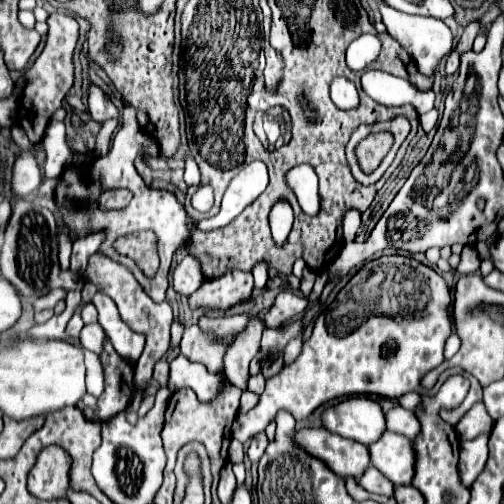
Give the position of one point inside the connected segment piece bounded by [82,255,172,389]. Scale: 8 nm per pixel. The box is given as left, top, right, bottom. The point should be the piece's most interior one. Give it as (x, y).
(137, 310)

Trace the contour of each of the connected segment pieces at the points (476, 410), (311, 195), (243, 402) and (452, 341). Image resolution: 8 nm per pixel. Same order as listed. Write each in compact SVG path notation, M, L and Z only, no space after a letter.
M476 403L456 425L456 433L464 441L464 439L474 439L480 433L488 433L492 431L492 427L494 427L494 419L488 415L482 403Z
M298 165L286 175L288 185L294 189L298 203L306 215L320 213L320 193L318 193L318 177L310 165Z
M248 390L243 391L240 398L239 413L246 413L250 408L254 408L258 403L259 396L249 392Z
M453 332L445 344L444 357L446 360L452 358L458 352L460 344L460 338L456 335L456 332Z

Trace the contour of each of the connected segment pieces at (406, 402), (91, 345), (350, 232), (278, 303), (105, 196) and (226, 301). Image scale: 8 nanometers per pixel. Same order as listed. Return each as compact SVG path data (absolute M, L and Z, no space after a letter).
M409 392L398 398L401 406L412 411L420 404L420 401L421 396L416 392Z
M98 323L84 325L84 329L80 333L80 341L88 351L98 355L102 351L102 343L104 343L104 329Z
M348 209L348 213L344 213L342 217L342 227L346 231L346 241L354 241L356 231L360 227L360 211L358 209Z
M281 291L266 313L266 327L268 329L282 329L290 323L296 315L302 315L308 309L308 299L294 295L292 291Z
M112 189L104 191L100 195L100 209L104 207L105 211L122 210L132 200L132 193L128 189Z
M230 271L218 279L204 281L198 291L190 297L190 307L212 307L230 309L238 303L252 299L252 275L242 271Z

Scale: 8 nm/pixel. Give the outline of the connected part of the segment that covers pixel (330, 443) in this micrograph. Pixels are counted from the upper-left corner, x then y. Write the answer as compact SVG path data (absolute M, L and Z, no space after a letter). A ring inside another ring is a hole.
M318 429L318 457L342 479L360 477L370 465L370 453L366 445L352 439L338 437L326 429Z

